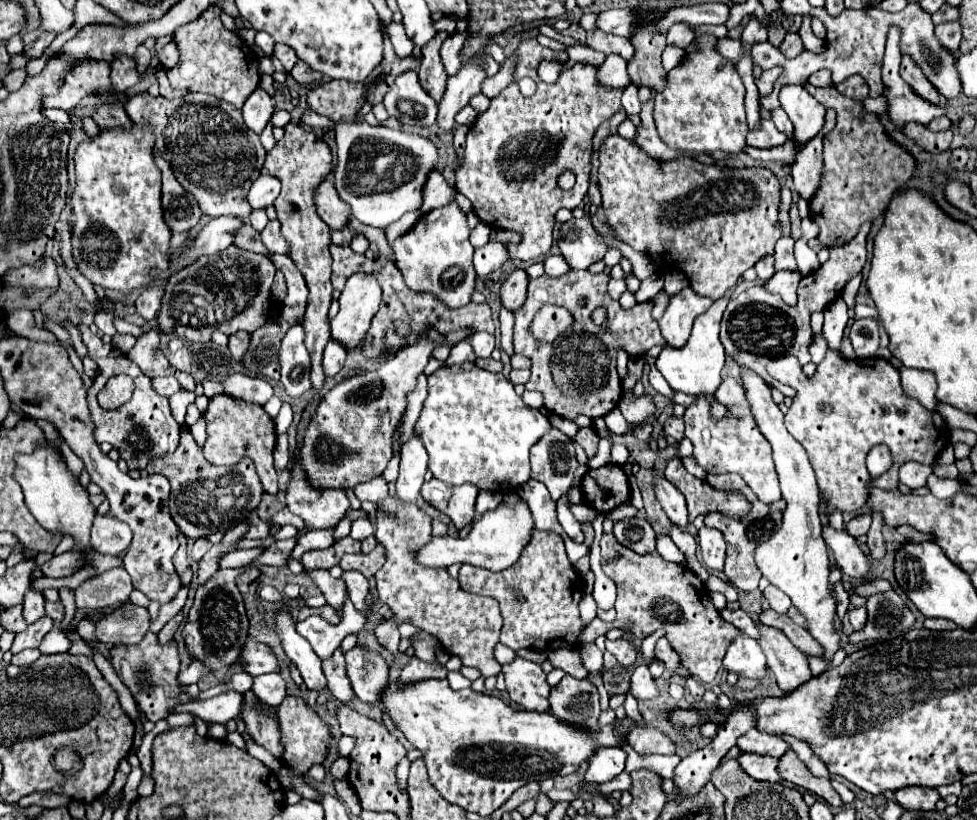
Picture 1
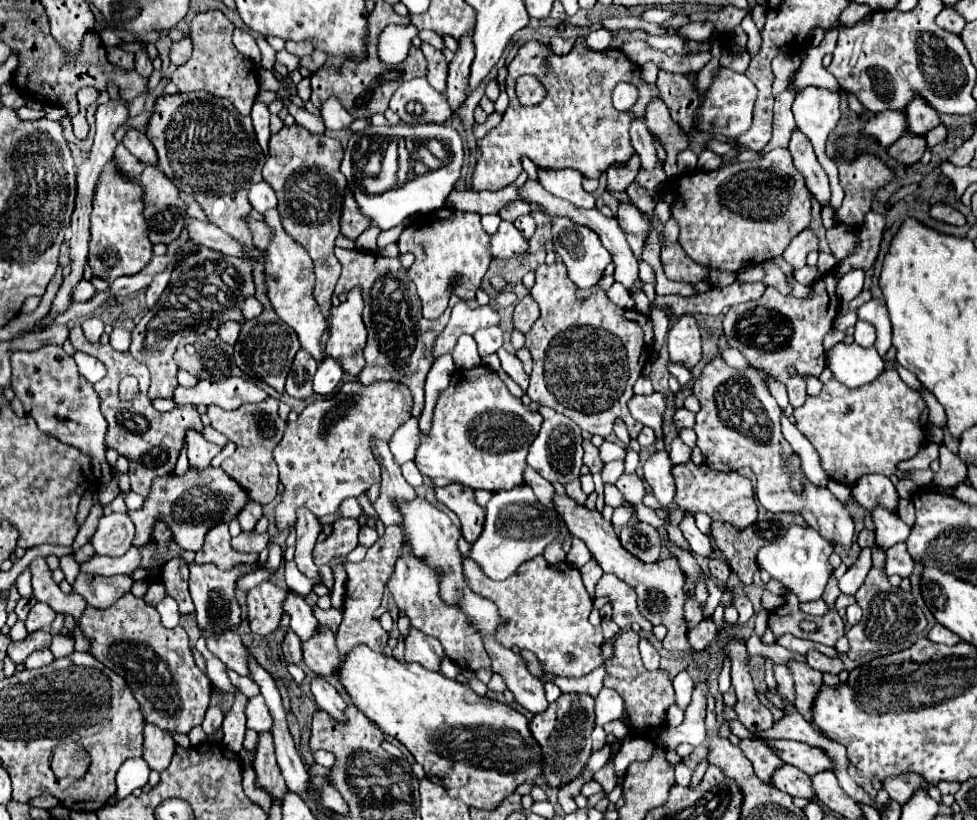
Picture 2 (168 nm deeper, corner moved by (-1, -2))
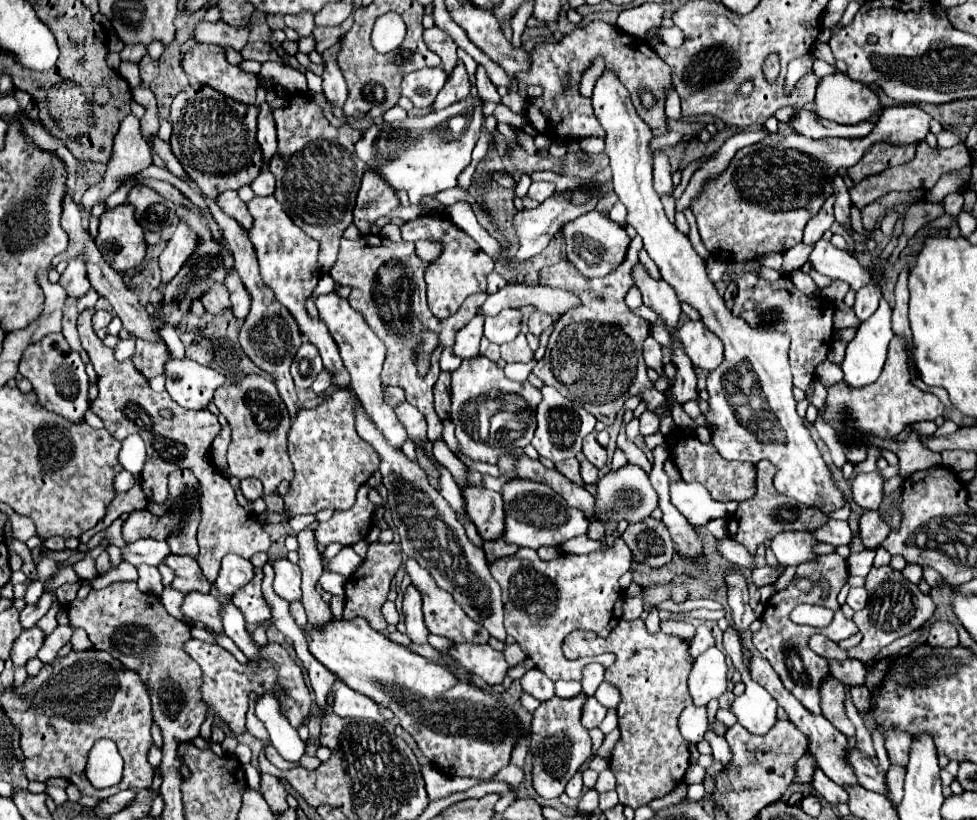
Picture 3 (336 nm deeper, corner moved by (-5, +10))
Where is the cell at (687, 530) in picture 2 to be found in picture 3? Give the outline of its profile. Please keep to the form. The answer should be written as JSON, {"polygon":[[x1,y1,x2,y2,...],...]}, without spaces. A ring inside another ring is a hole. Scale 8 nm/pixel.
{"polygon":[[725,538,725,540,719,540,717,548,719,548,719,554,723,558,727,558,729,562,733,562,733,564,737,564,741,568,749,568,749,570,755,568,755,558,739,542,735,542,731,538]]}

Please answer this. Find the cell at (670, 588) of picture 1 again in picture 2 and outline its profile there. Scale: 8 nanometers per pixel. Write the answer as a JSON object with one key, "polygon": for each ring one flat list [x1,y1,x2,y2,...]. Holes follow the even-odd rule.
{"polygon":[[555,494,555,508,557,512,563,516,569,532,575,538,581,538,589,552,595,556,595,560,599,562,599,566,603,568,603,572,611,572,615,576,619,576,621,580,625,580,629,586,635,588,637,592,637,608,639,612,653,624,663,624,667,628,667,636,663,640,663,648,669,650,673,656,681,656,683,654,699,654,697,650,691,648,689,640,687,640,687,622,685,622,685,602,687,602,687,594,683,592,683,584,685,584,685,572,679,568,677,560,673,556,663,558,659,562,653,564,645,564,641,560,635,560,635,556,631,556,627,550,623,550,623,546,619,544,617,532,613,530,613,526,609,522,603,520,603,516,595,510,587,510,585,506,579,506,575,500,571,500,567,494,559,496]]}

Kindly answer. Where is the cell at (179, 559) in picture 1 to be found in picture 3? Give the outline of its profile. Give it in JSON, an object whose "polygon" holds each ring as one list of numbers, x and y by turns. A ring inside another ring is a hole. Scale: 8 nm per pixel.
{"polygon":[[171,554,165,564,175,572,175,580,173,580,173,588,177,588,179,592,209,592,211,584,207,584,205,576,199,572,199,566,193,558,189,556,175,556]]}

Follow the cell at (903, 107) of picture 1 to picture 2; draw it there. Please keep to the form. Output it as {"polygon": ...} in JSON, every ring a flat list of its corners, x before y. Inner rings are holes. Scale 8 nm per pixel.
{"polygon":[[883,110,869,118,863,134,877,138,881,146,891,146,901,134,907,132,907,114,905,110]]}

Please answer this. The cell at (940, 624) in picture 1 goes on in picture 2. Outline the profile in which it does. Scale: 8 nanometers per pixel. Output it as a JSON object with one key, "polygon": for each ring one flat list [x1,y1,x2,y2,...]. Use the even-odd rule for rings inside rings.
{"polygon":[[935,624,935,626,929,630,927,638,933,640,933,642,937,642,937,644,947,644,947,646,953,646,953,644,957,644,957,642,961,640,959,636,955,636,951,630,943,628,941,624]]}

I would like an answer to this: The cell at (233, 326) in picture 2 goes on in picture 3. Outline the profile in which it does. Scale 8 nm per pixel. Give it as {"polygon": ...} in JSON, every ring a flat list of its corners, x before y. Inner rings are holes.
{"polygon":[[215,282,215,284,203,294,201,302,203,302,205,310,211,312,211,314,221,314,221,312,225,312,225,310,231,308,231,304,229,304,229,292,227,292,227,288,221,286,219,282]]}

